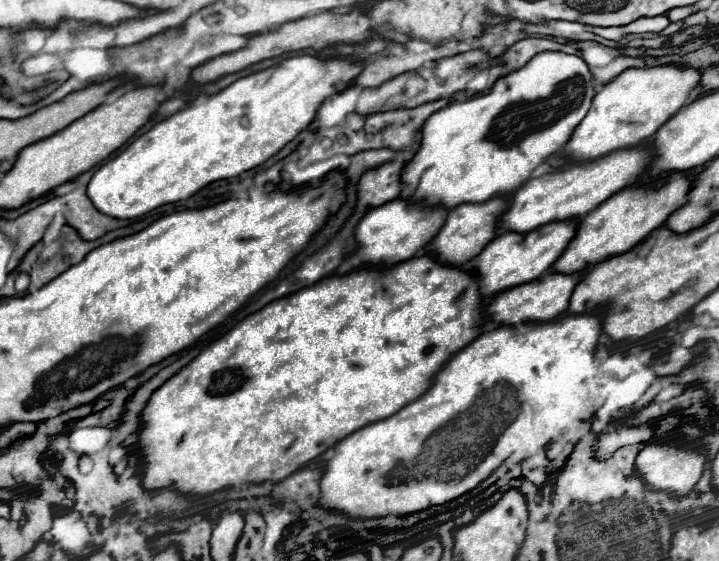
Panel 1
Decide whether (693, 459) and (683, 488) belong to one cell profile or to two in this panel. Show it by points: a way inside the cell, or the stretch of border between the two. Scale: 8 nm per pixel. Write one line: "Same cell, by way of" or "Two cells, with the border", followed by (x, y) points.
Same cell, by way of (688, 474)

